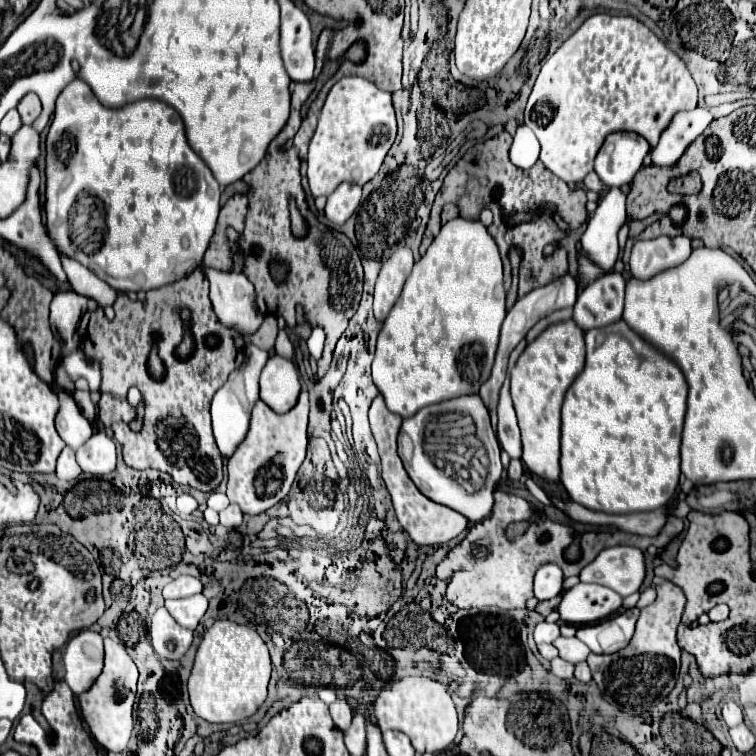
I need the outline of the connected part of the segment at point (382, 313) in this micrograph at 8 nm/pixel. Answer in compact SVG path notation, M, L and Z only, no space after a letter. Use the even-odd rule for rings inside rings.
M401 244L397 245L391 256L384 261L374 289L374 317L378 321L384 321L388 317L392 305L400 297L400 291L412 271L412 265L412 251Z

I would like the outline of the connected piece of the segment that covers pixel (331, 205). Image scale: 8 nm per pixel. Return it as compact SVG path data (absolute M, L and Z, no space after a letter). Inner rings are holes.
M340 183L336 191L328 197L328 203L324 209L326 217L334 225L346 223L346 219L350 219L350 215L360 205L360 195L362 195L362 187L358 187L356 183Z

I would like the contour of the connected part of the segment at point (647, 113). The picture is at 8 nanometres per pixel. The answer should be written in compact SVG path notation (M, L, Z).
M596 13L588 17L580 29L544 63L530 93L524 123L540 141L540 161L562 181L582 183L584 177L594 169L594 157L606 135L614 131L634 131L646 137L650 147L654 147L660 133L668 127L672 115L682 109L694 109L696 101L698 89L686 63L644 23L630 15Z

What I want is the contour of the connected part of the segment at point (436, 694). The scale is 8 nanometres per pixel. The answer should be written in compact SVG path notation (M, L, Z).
M404 677L384 687L374 703L374 713L382 731L394 729L406 733L418 753L446 751L458 731L458 715L454 701L450 699L442 683L428 677Z

